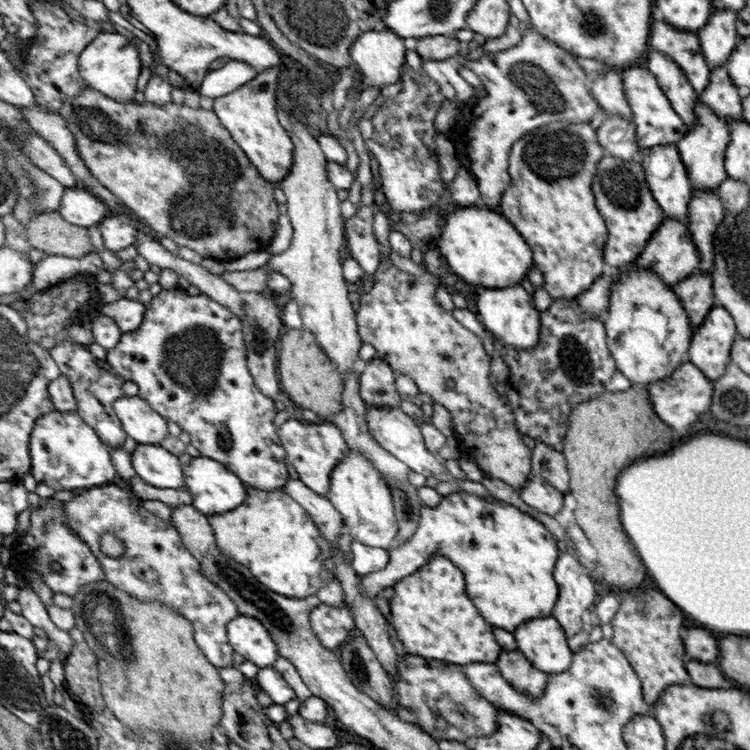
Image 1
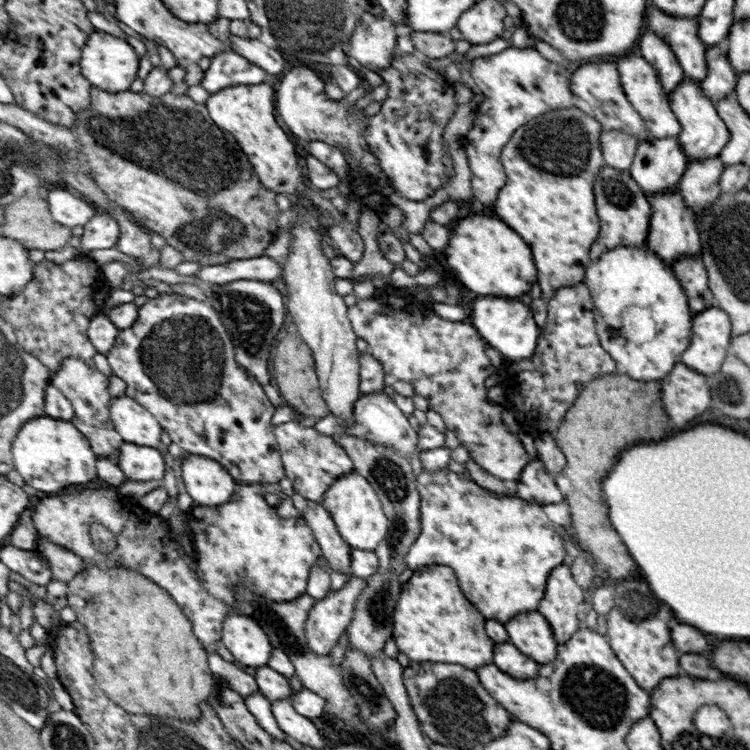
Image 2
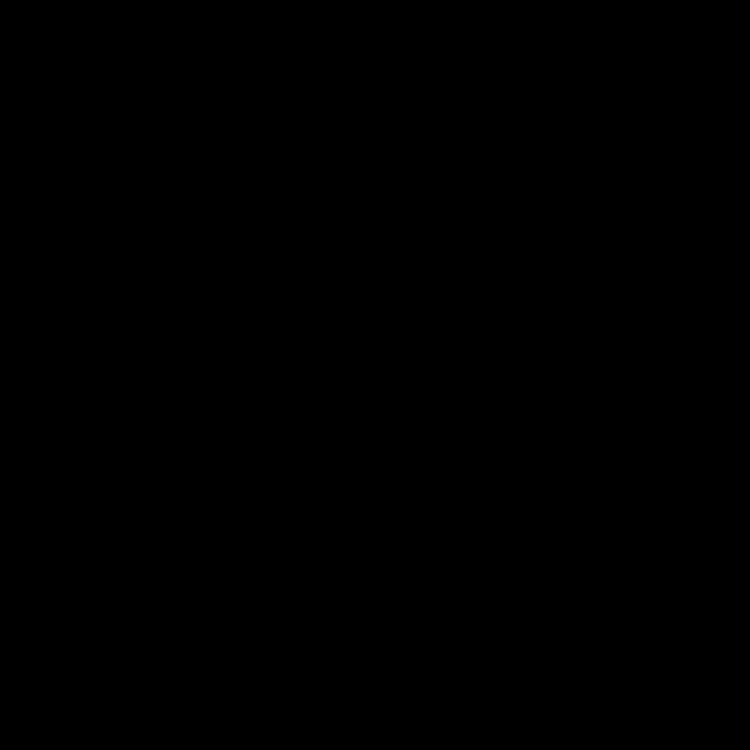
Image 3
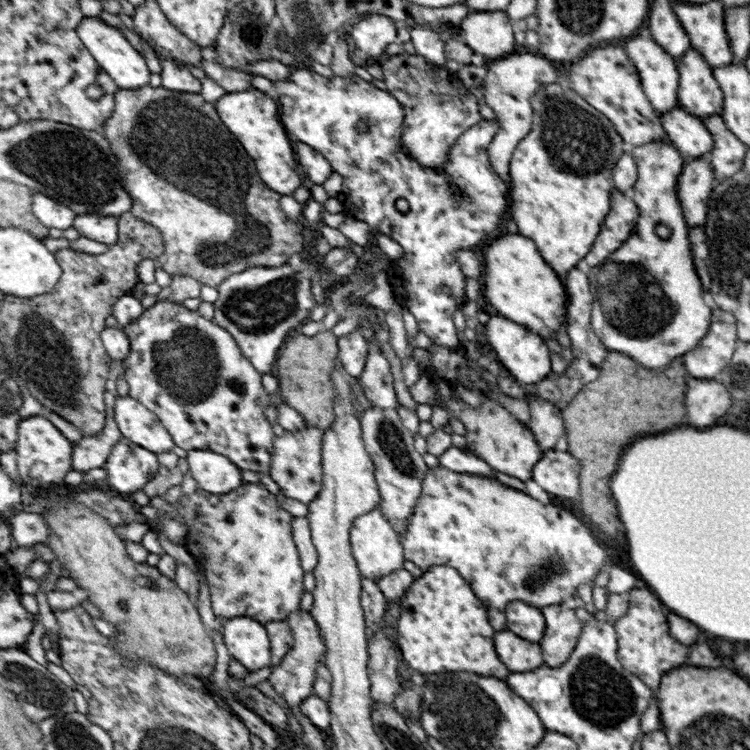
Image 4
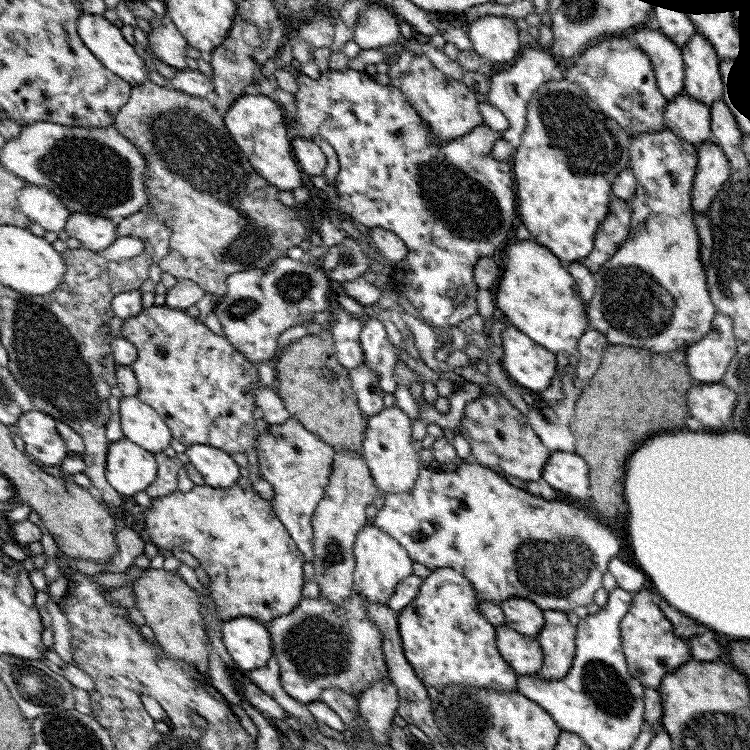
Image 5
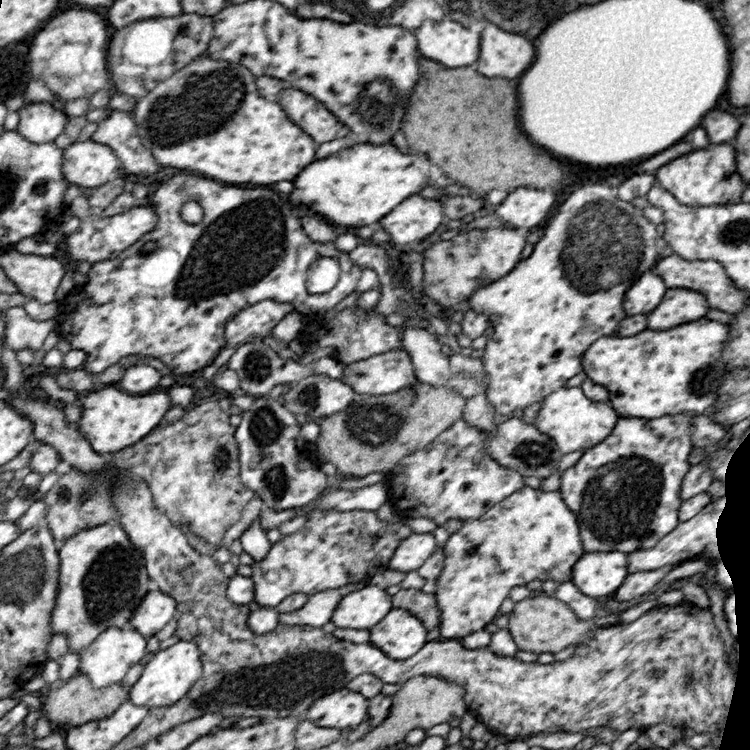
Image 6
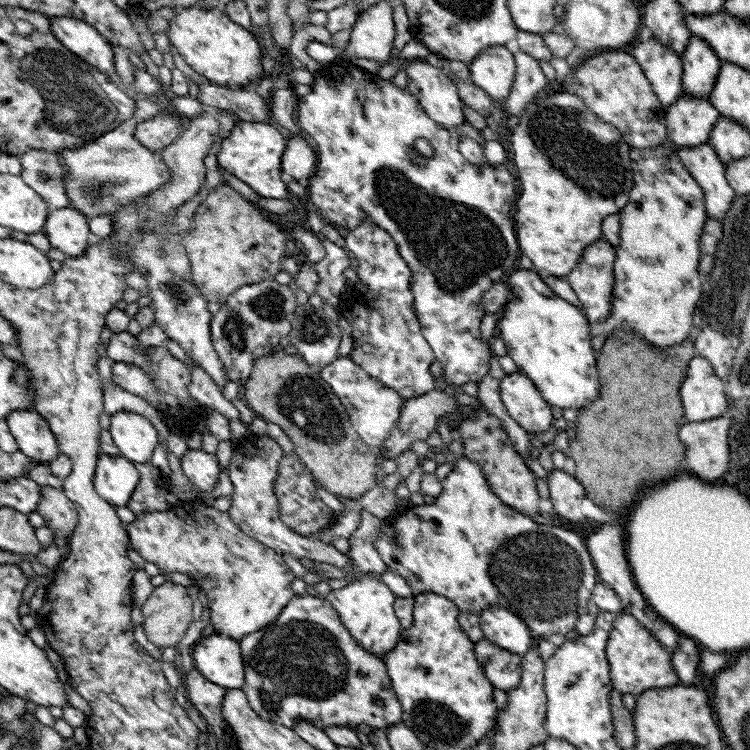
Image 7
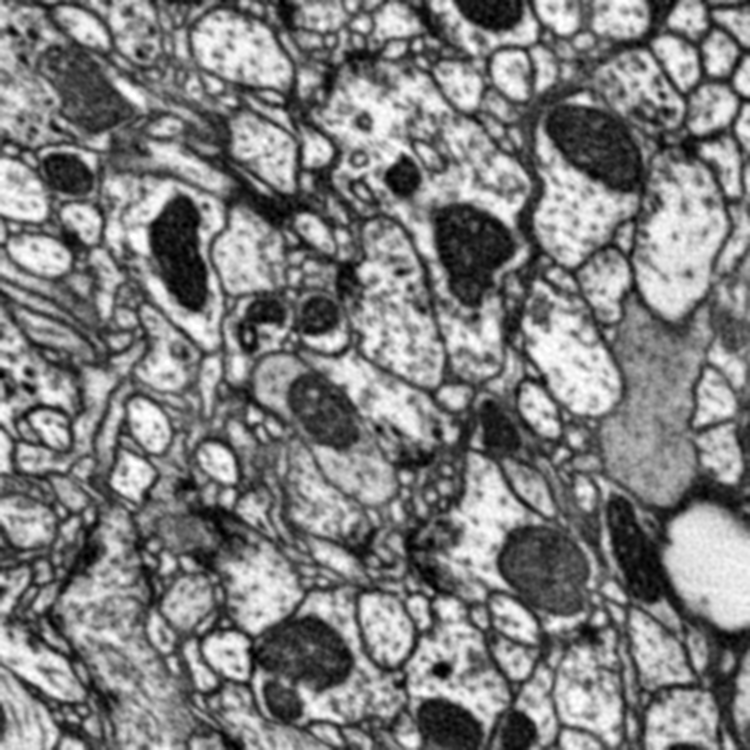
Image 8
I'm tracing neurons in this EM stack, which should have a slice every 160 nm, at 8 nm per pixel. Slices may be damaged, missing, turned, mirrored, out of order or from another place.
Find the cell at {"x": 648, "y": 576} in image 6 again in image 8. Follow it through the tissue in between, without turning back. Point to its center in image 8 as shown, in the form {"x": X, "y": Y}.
{"x": 204, "y": 679}

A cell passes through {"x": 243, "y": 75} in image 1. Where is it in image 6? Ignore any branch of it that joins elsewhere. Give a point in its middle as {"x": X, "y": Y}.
{"x": 175, "y": 304}

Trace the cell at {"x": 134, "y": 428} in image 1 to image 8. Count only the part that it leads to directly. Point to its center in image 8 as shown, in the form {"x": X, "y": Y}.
{"x": 148, "y": 423}

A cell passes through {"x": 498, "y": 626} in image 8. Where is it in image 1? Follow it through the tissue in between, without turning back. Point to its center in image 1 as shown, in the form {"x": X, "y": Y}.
{"x": 542, "y": 642}

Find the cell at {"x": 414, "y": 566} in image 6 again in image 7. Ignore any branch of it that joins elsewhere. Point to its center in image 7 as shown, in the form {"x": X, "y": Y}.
{"x": 204, "y": 471}

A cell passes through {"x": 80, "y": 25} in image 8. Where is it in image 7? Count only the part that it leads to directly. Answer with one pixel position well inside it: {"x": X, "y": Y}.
{"x": 81, "y": 37}

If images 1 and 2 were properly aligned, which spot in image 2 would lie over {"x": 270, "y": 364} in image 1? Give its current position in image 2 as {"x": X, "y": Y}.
{"x": 261, "y": 362}

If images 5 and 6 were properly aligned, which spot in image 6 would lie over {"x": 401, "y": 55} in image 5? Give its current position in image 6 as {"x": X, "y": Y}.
{"x": 74, "y": 264}

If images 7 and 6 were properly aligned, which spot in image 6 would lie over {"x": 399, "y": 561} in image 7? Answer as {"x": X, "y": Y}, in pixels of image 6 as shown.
{"x": 548, "y": 373}

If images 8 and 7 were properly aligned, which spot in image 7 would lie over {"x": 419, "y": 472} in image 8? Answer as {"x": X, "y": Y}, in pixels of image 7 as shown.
{"x": 411, "y": 476}

